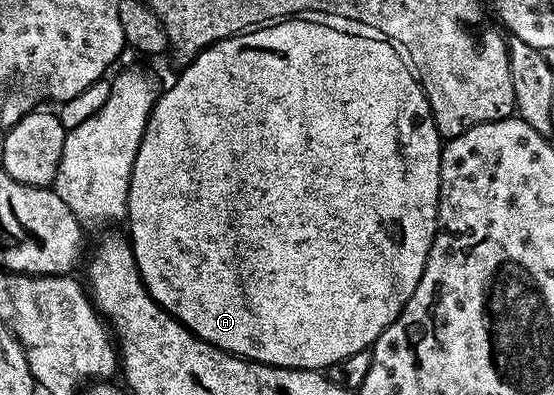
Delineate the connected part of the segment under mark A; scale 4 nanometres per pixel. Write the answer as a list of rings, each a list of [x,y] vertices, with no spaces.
[[[297,17],[283,19],[275,24],[276,39],[267,30],[247,31],[245,35],[235,35],[229,39],[218,41],[212,47],[201,51],[191,63],[183,68],[184,71],[172,83],[168,92],[157,98],[154,109],[148,118],[146,133],[142,133],[142,145],[138,145],[138,157],[134,157],[134,169],[130,173],[130,193],[128,194],[128,223],[127,238],[132,244],[134,261],[138,265],[140,279],[146,285],[150,297],[162,308],[168,311],[186,329],[190,329],[202,341],[214,345],[218,349],[237,355],[240,359],[252,359],[255,363],[265,363],[275,367],[301,367],[304,371],[327,369],[334,365],[334,361],[342,361],[342,357],[350,357],[350,353],[367,351],[375,343],[376,338],[392,324],[402,313],[406,301],[418,289],[418,281],[424,272],[432,242],[436,236],[436,214],[440,204],[440,152],[442,150],[442,136],[436,127],[432,110],[428,104],[426,93],[422,89],[416,73],[408,68],[406,61],[398,57],[398,49],[390,45],[390,41],[380,39],[380,35],[371,35],[346,25],[334,25],[332,19],[319,17]]]

